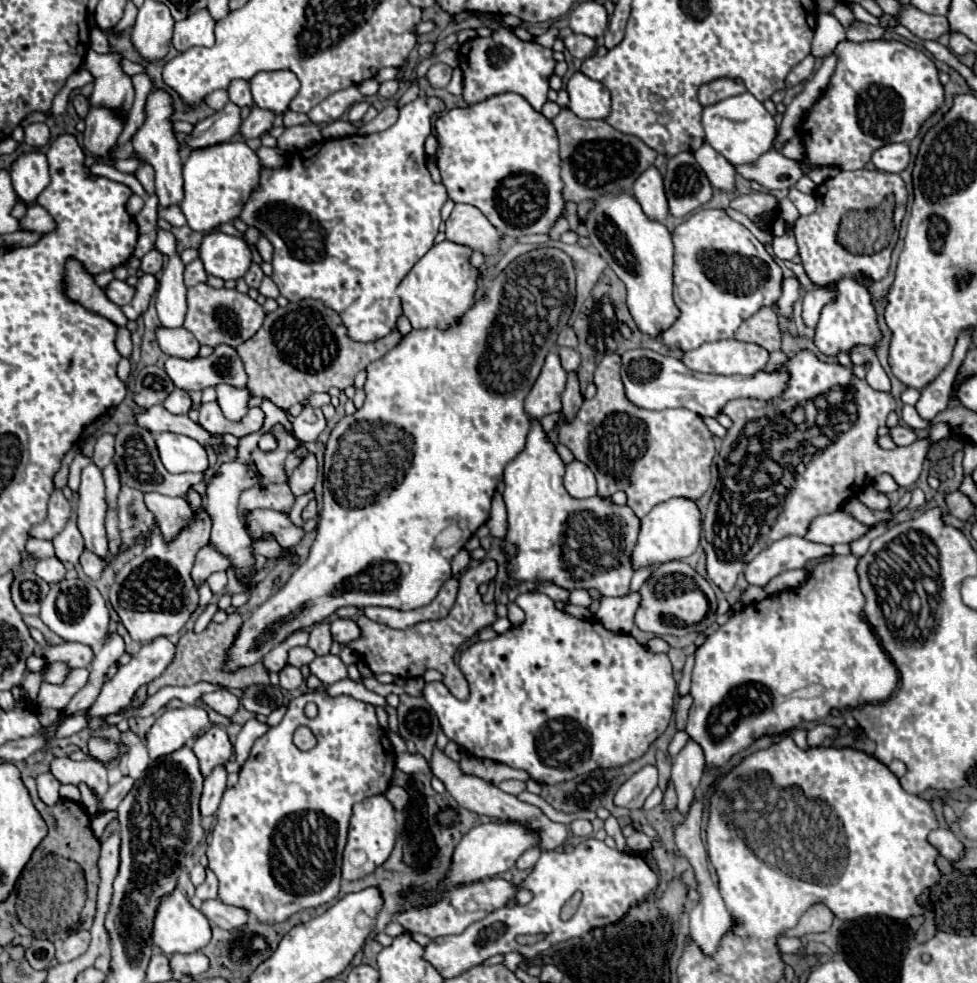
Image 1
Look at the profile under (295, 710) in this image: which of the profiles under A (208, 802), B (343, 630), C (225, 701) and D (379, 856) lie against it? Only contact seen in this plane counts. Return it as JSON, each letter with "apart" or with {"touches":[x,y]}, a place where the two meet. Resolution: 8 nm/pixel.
{"A":{"touches":[220,801]},"B":"apart","C":"apart","D":{"touches":[348,828]}}

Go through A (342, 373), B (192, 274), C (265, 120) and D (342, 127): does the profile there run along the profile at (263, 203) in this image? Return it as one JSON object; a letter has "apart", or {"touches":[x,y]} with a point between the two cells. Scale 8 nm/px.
{"A":{"touches":[341,320]},"B":"apart","C":"apart","D":{"touches":[340,137]}}

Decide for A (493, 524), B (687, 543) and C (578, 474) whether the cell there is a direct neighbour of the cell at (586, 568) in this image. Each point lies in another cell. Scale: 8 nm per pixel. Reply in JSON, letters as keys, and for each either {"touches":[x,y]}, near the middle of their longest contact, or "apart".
{"A":{"touches":[506,515]},"B":{"touches":[634,544]},"C":{"touches":[568,491]}}

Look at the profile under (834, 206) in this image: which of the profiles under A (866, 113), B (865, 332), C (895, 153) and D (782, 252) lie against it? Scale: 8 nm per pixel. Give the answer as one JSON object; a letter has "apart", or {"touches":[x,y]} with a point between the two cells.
{"A":{"touches":[854,169]},"B":{"touches":[845,276]},"C":{"touches":[885,171]},"D":{"touches":[796,241]}}

